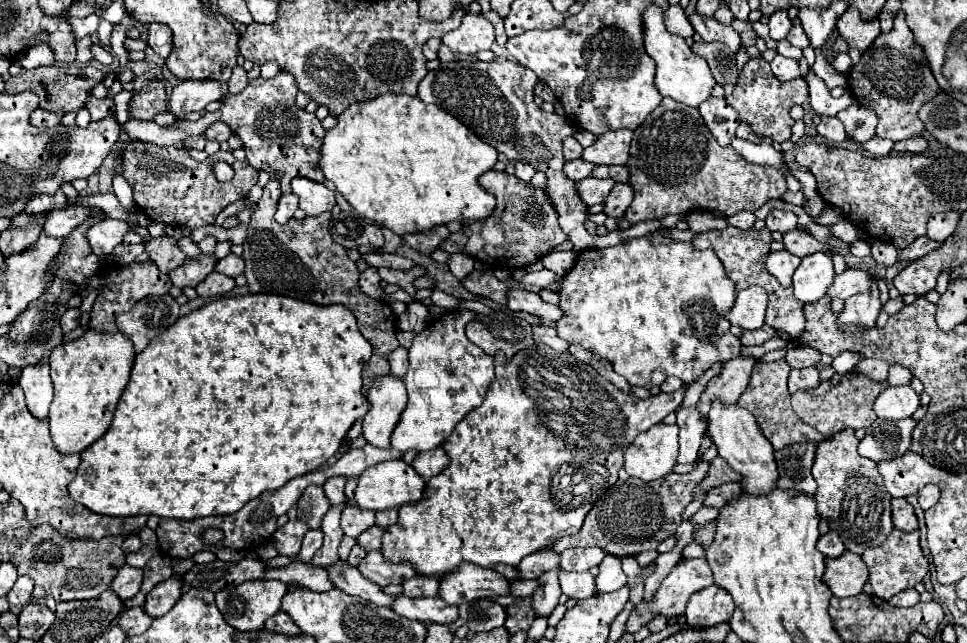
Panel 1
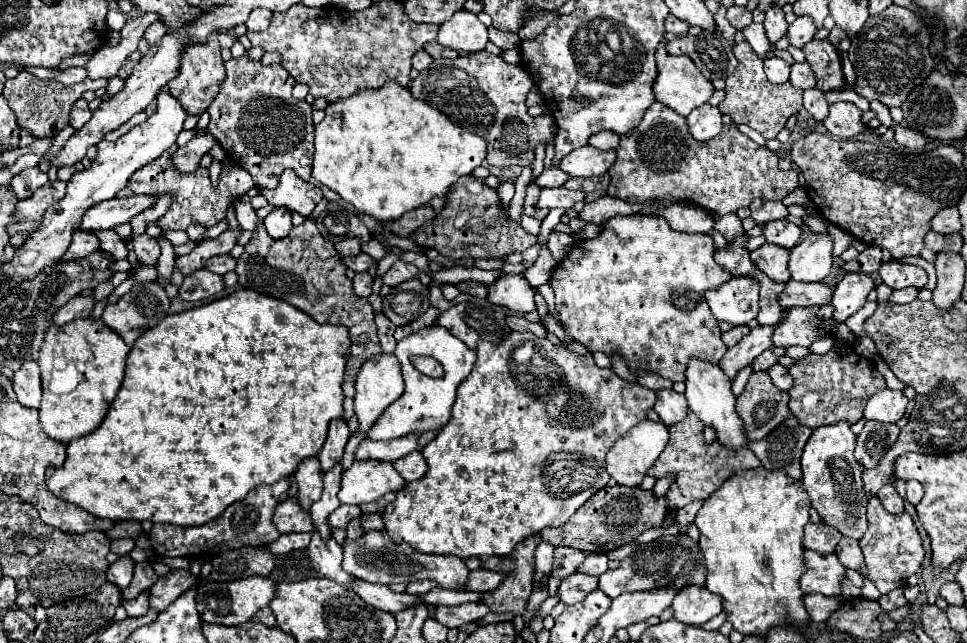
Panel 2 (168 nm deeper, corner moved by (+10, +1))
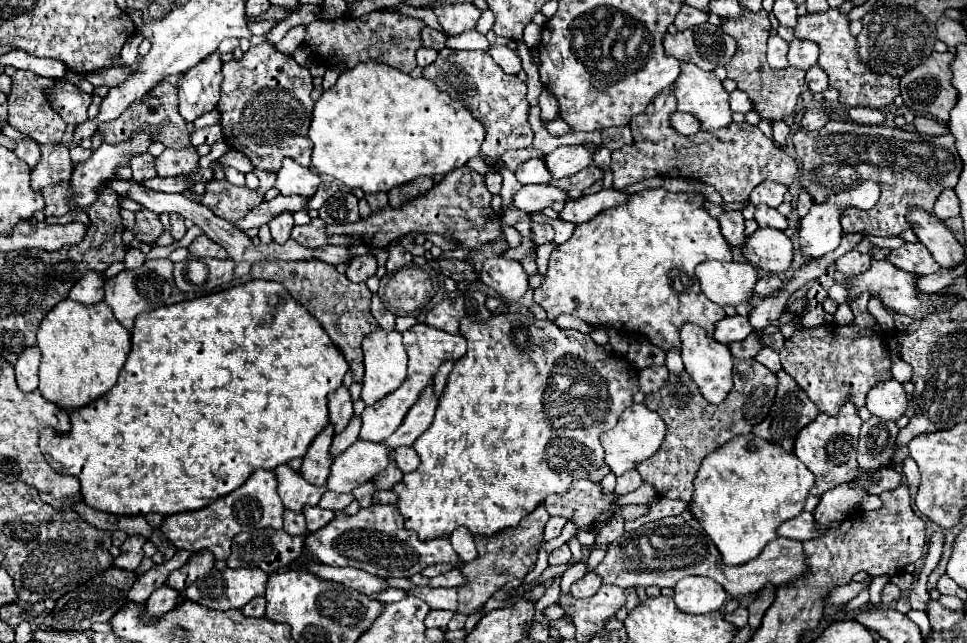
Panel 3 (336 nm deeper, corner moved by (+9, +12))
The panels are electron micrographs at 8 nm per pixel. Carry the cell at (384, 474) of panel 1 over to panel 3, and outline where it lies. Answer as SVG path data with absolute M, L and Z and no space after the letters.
M359 439L347 447L347 451L335 457L325 487L335 493L349 493L355 487L371 481L387 465L389 453L383 443Z

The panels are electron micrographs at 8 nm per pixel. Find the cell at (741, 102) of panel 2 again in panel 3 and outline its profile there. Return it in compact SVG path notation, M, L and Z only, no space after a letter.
M741 7L739 19L721 19L721 29L731 35L737 41L737 51L733 59L725 65L727 77L737 83L737 89L745 91L753 103L753 109L767 121L779 121L785 119L797 103L797 97L805 93L809 87L805 83L805 71L799 71L797 67L785 67L785 69L771 69L765 59L765 47L769 37L769 17L767 11L751 13L747 7Z

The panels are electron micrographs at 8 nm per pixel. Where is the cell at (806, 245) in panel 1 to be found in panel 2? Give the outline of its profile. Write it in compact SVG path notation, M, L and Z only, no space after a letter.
M774 220L762 226L764 228L764 236L770 244L782 246L786 250L792 250L802 236L802 230L798 224L790 222L790 220Z

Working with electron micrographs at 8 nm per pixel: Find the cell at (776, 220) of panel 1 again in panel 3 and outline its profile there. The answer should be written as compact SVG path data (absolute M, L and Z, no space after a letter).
M765 181L759 183L753 191L751 191L751 203L765 203L769 207L779 207L783 203L783 195L787 193L787 187L775 181Z

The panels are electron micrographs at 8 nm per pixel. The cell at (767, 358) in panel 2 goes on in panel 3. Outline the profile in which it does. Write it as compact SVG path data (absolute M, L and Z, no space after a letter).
M751 333L747 339L729 345L731 355L733 355L733 357L739 357L739 359L751 359L751 357L755 357L761 349L763 349L763 345L759 343L757 333Z

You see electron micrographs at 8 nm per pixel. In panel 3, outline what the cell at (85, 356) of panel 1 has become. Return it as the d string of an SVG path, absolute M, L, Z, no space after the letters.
M63 299L63 303L57 303L43 319L37 331L37 345L41 347L43 359L39 367L39 391L43 393L45 399L57 403L59 407L67 411L75 411L101 395L105 395L119 377L121 367L125 365L125 359L131 349L131 333L115 319L111 307L107 303L95 303L95 305L81 305L73 299Z

